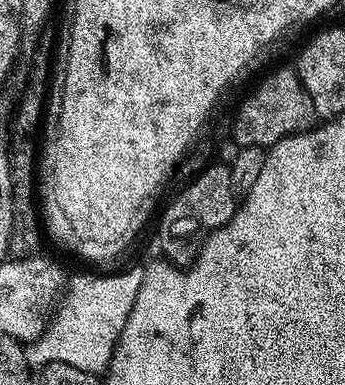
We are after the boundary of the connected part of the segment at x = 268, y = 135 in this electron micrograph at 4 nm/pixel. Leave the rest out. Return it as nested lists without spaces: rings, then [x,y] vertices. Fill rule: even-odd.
[[[292,67],[273,72],[237,108],[231,124],[231,137],[241,148],[260,148],[268,150],[274,144],[309,131],[318,123],[319,117],[311,102],[311,94],[303,86]]]

